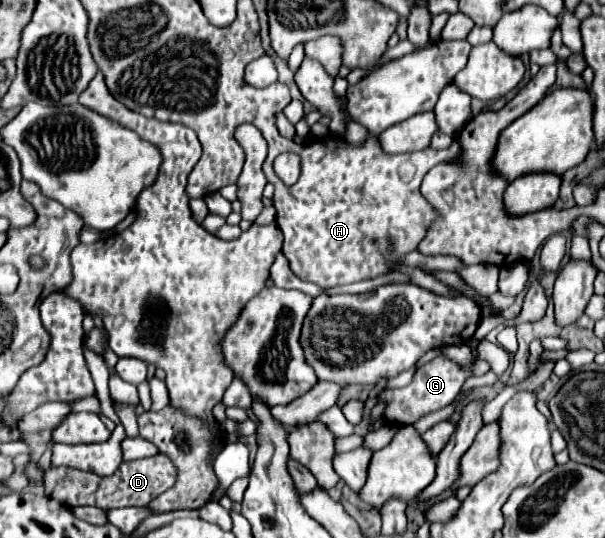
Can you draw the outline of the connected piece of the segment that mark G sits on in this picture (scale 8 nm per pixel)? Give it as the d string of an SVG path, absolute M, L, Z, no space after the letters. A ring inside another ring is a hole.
M436 355L432 361L424 363L422 367L418 367L414 379L410 385L400 387L400 389L384 389L378 395L378 403L384 403L384 417L392 427L404 427L404 425L412 425L416 423L420 417L438 411L446 405L450 405L458 393L462 391L464 381L475 374L474 367L462 367L458 363L454 363L452 359L444 357L444 355Z

